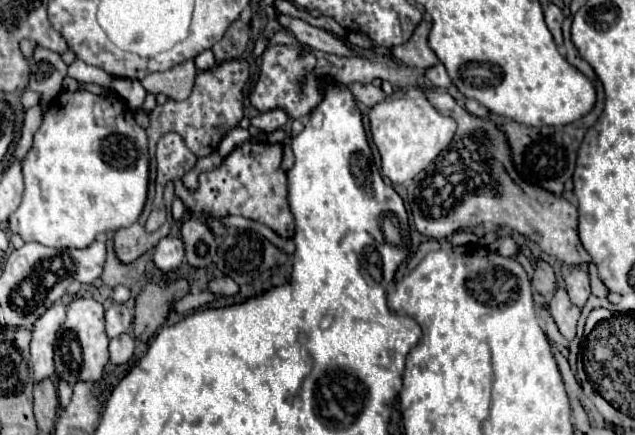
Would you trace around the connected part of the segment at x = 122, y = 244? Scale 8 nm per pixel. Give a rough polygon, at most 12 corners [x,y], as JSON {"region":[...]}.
{"region":[[144,215],[118,229],[114,249],[122,263],[132,263],[152,249],[166,231],[146,233]]}

